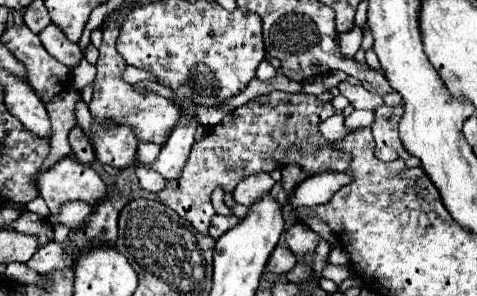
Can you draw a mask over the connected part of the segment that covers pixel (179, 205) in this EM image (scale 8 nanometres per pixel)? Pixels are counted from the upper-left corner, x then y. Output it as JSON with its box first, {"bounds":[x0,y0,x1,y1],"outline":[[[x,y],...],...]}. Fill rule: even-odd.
{"bounds":[157,92,349,234],"outline":[[[271,92],[257,96],[245,106],[227,114],[223,122],[207,128],[205,136],[193,144],[181,176],[167,180],[167,186],[157,192],[157,198],[181,218],[191,222],[197,232],[207,234],[211,218],[215,216],[211,194],[217,188],[223,192],[233,192],[239,180],[245,176],[271,172],[287,164],[301,166],[309,176],[323,172],[345,172],[349,166],[349,154],[329,146],[329,142],[321,138],[317,130],[319,122],[331,114],[335,114],[331,102],[319,100],[313,94]],[[321,150],[323,154],[315,154]]]}

